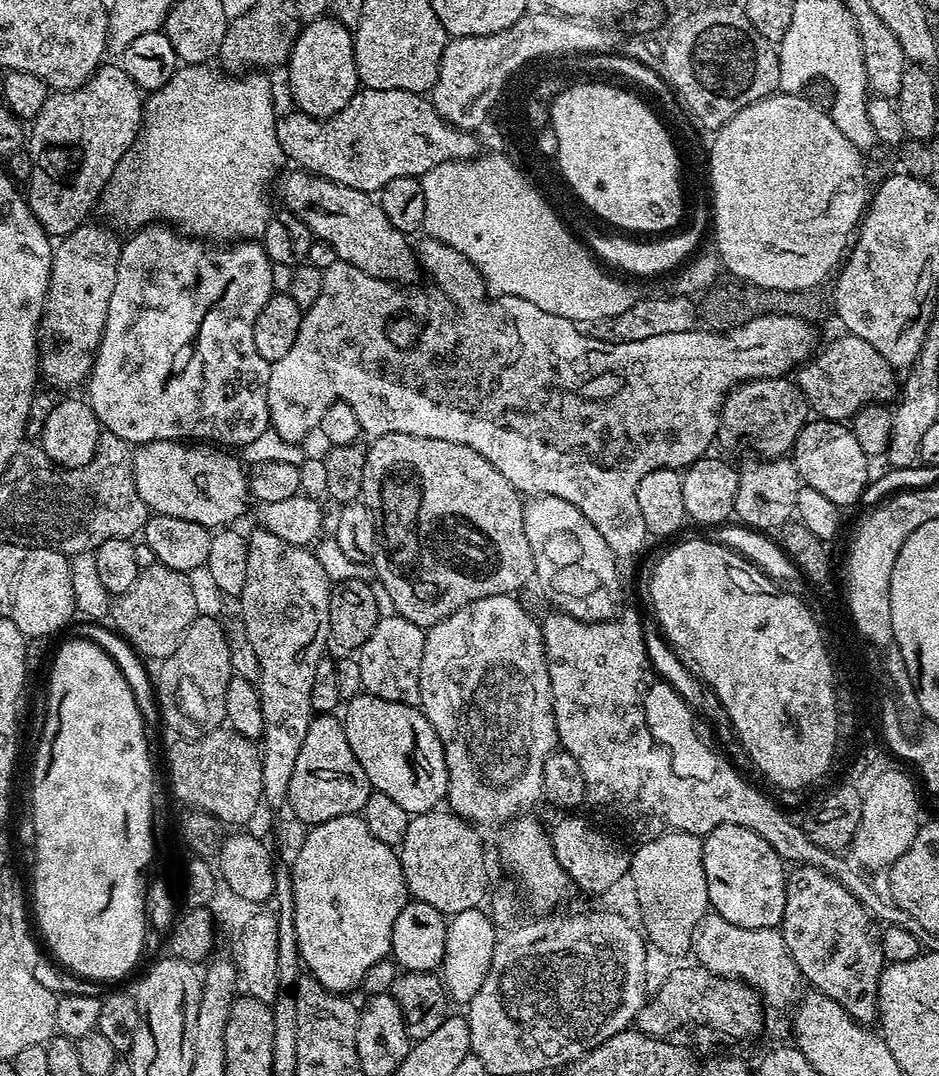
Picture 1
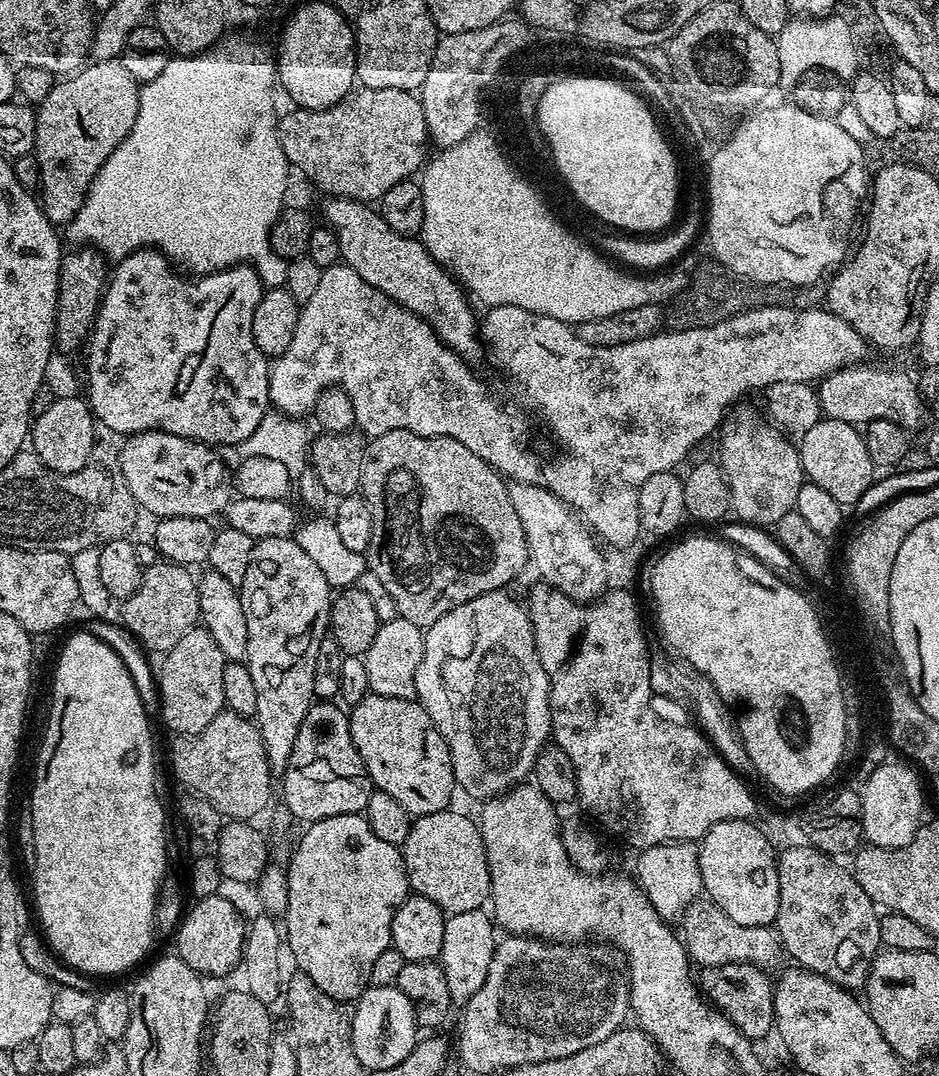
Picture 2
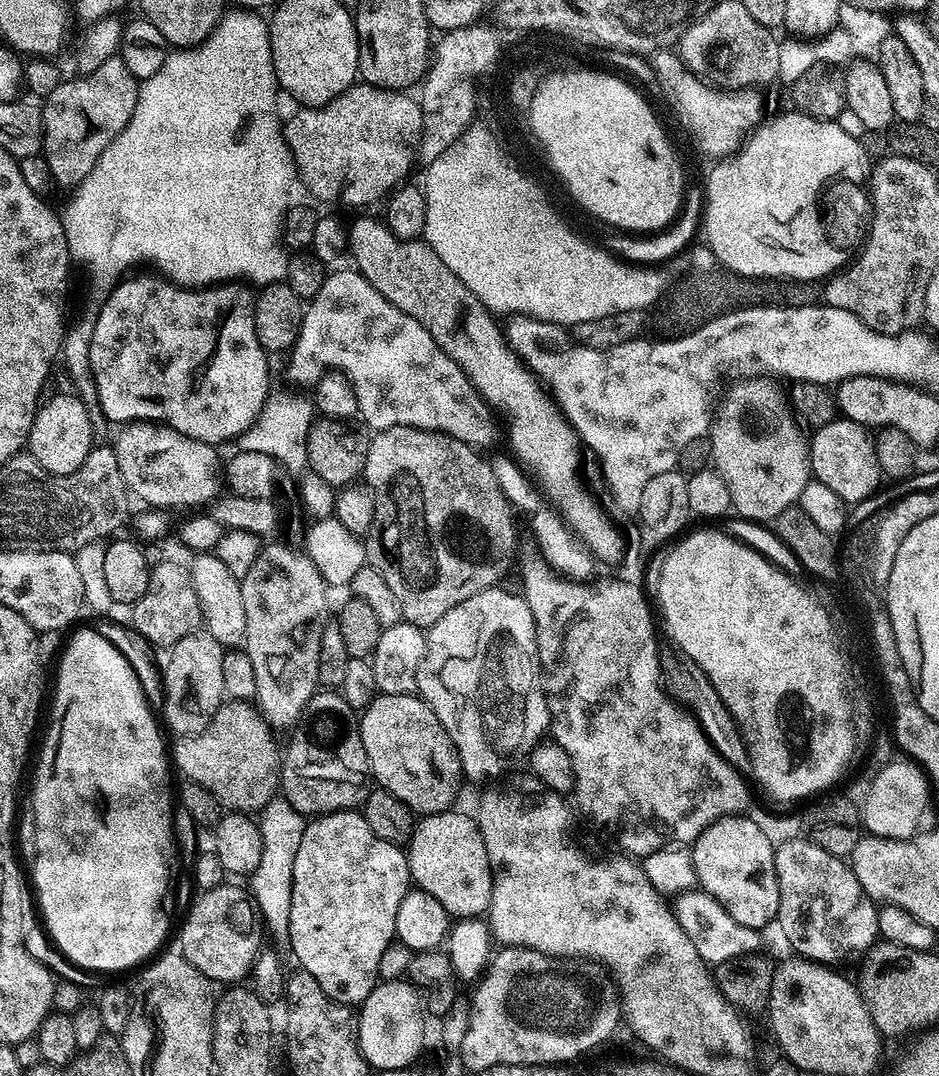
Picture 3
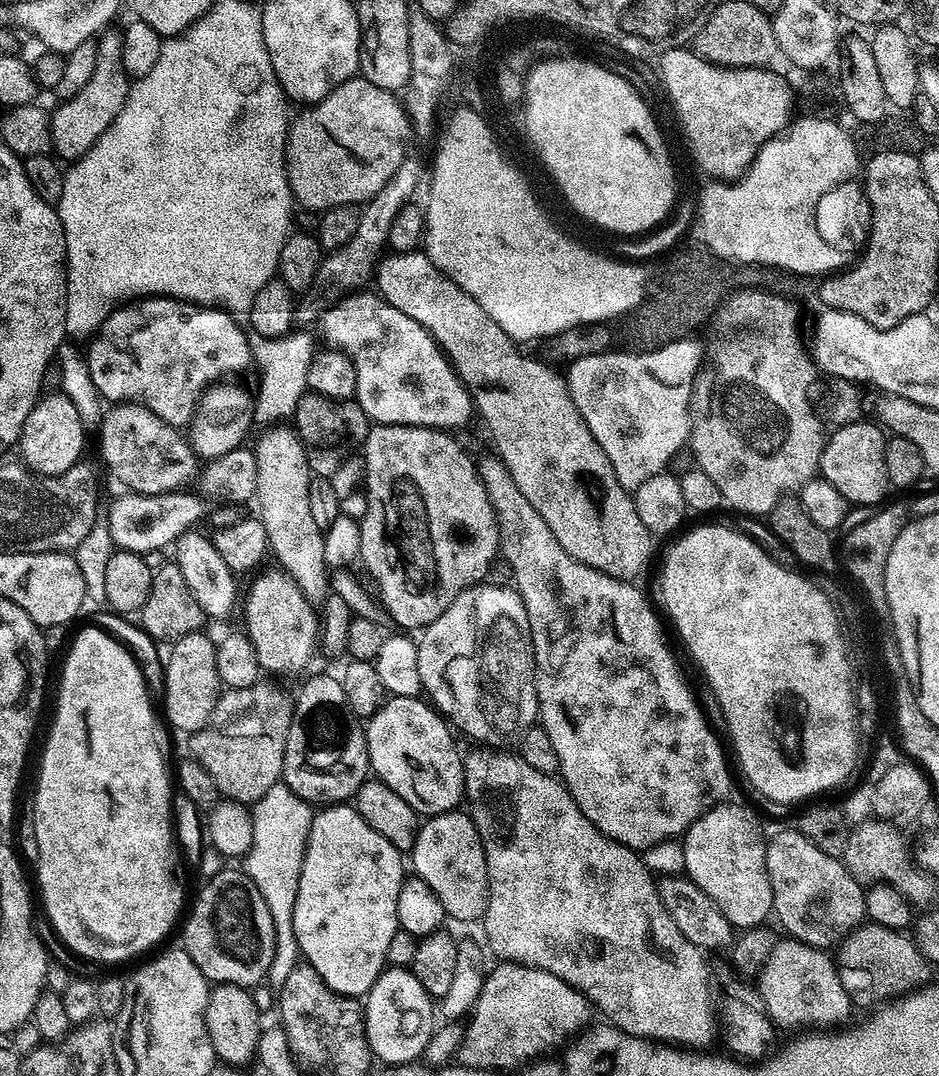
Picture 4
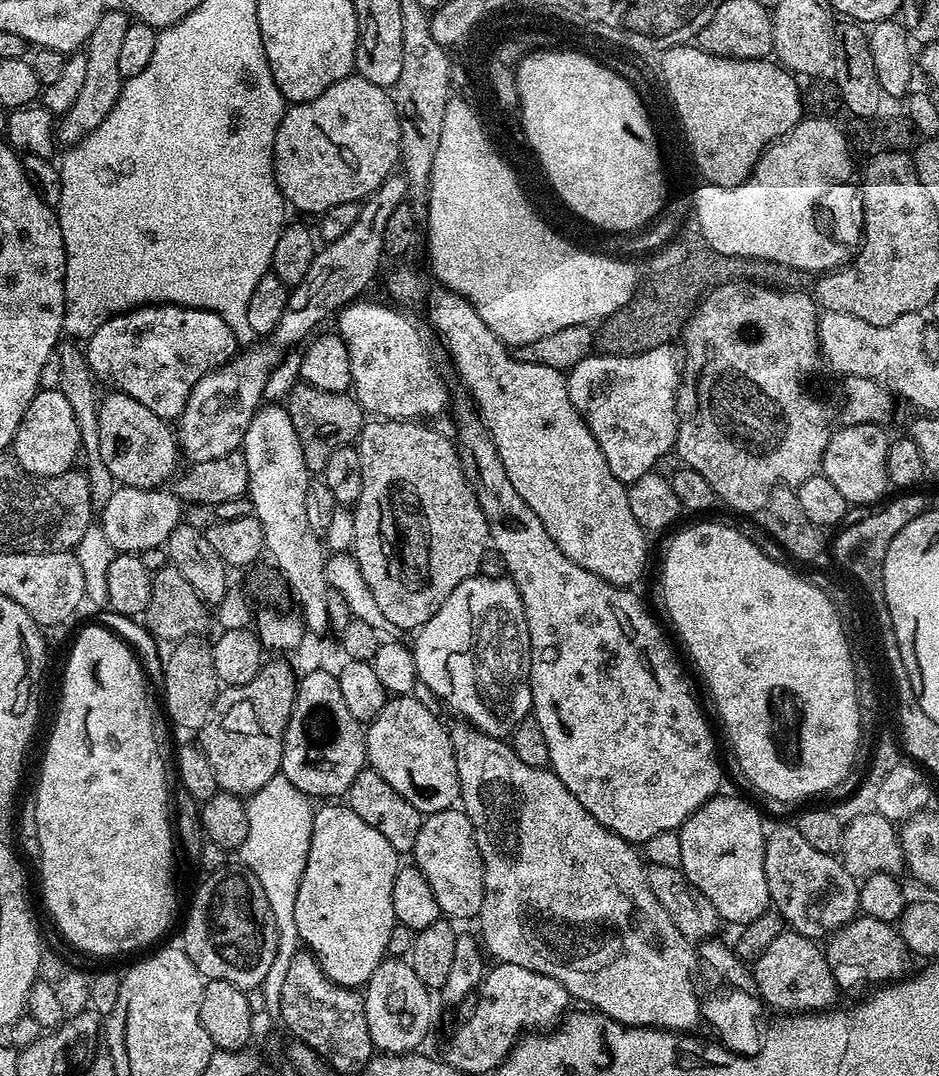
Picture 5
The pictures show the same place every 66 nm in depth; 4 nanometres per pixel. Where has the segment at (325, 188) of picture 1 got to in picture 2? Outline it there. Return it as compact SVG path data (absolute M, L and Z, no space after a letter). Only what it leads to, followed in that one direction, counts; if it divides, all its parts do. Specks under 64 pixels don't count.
M334 196L323 202L323 223L336 233L341 261L354 269L358 278L370 282L374 290L386 294L414 315L421 316L436 331L436 337L461 360L473 362L486 352L478 320L472 317L473 301L469 293L449 269L424 249L419 239L390 230L379 211L365 201Z

